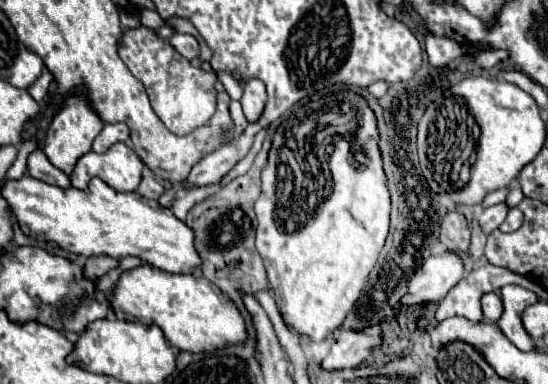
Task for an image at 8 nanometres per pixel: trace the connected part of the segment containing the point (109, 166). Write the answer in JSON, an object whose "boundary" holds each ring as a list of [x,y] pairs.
{"boundary":[[[114,143],[106,153],[88,151],[82,155],[70,173],[70,183],[76,189],[84,189],[92,177],[100,177],[116,191],[136,191],[142,169],[142,161],[130,147]]]}

